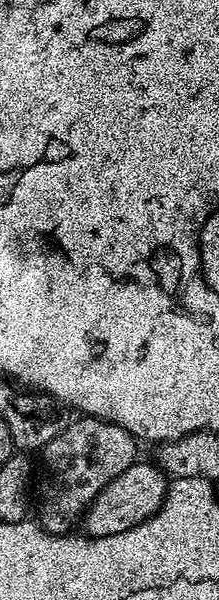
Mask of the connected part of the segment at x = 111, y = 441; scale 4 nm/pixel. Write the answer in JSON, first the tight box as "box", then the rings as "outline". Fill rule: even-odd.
{"box":[40,417,137,535],"outline":[[[76,417],[69,427],[61,426],[42,448],[48,476],[40,487],[40,526],[52,535],[69,534],[75,528],[72,526],[83,520],[94,497],[98,497],[114,477],[126,473],[126,469],[137,462],[136,446],[136,436],[105,419]]]}

